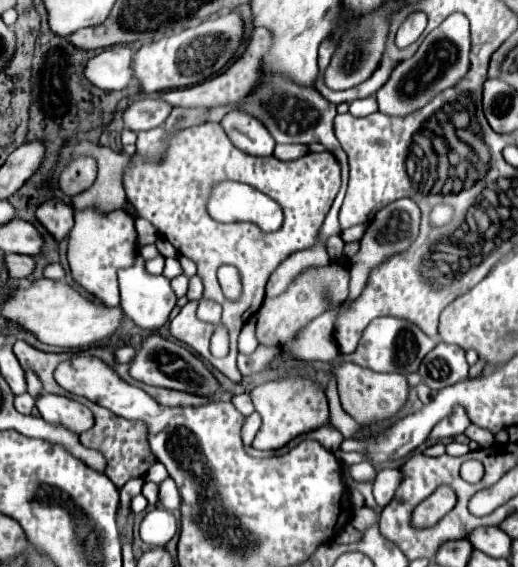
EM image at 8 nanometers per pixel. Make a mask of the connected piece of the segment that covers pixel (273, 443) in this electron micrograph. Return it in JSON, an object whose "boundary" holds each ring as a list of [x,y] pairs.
{"boundary":[[[284,375],[252,389],[252,401],[262,417],[262,429],[254,439],[254,449],[280,449],[294,437],[318,427],[334,427],[330,421],[328,399],[318,381],[304,375]]]}

